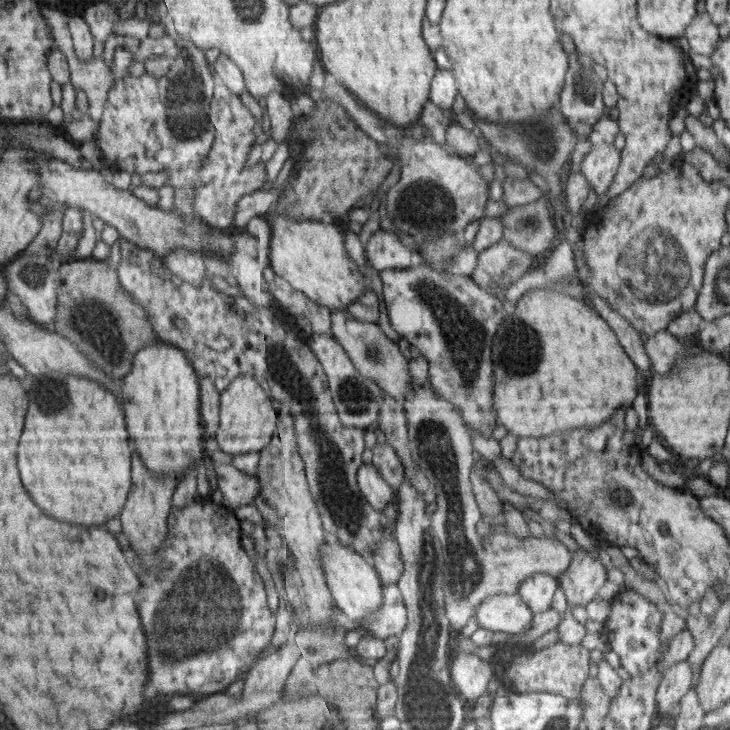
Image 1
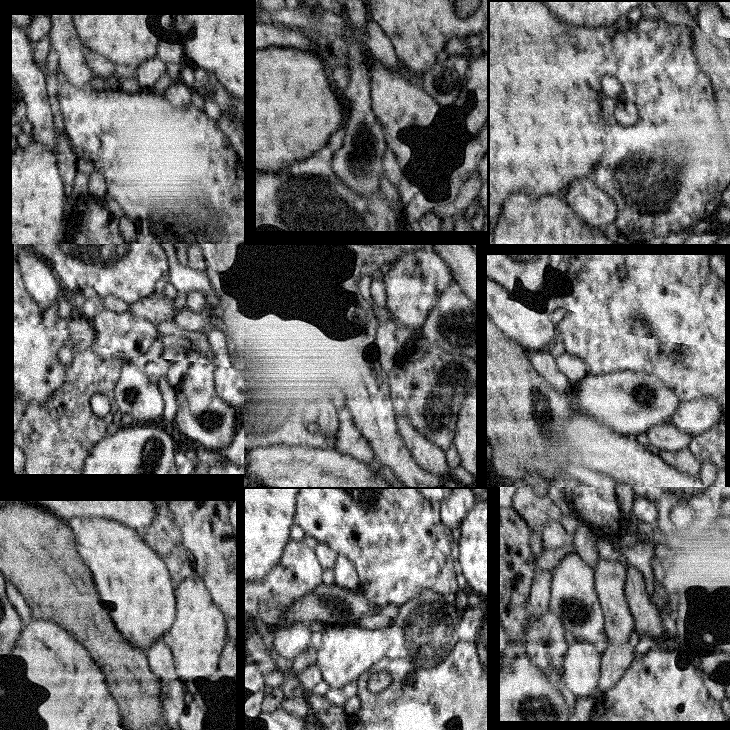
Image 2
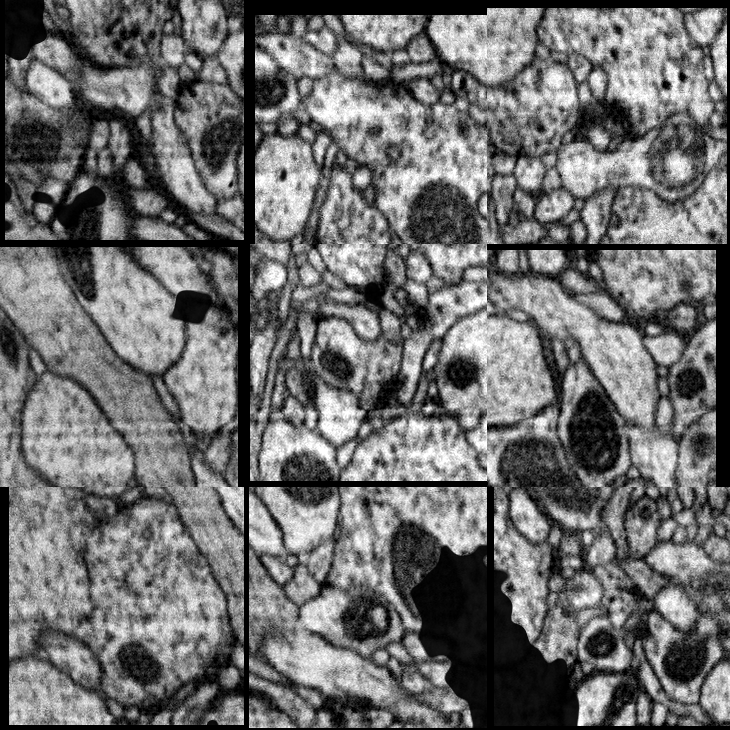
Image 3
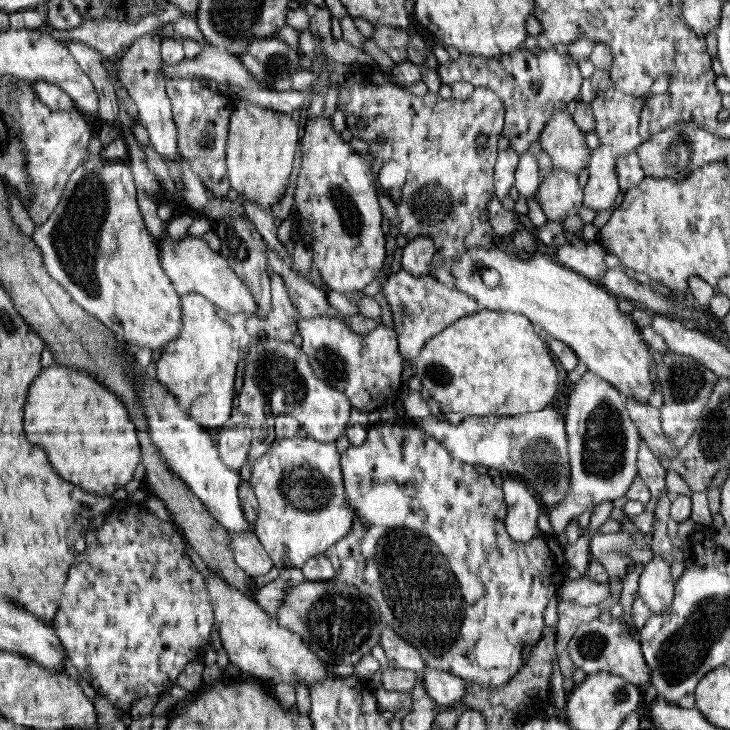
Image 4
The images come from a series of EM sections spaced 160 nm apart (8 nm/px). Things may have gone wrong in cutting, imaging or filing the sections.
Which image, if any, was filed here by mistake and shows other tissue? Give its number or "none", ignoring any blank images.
none

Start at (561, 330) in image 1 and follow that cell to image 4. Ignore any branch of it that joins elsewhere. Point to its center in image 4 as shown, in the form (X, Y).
(490, 363)

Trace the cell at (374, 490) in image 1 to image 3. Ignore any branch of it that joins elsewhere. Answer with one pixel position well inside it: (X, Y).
(340, 415)

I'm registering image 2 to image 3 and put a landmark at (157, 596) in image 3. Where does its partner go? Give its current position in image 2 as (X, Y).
(653, 122)

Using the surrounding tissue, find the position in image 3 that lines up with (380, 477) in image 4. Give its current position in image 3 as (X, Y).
(387, 470)

